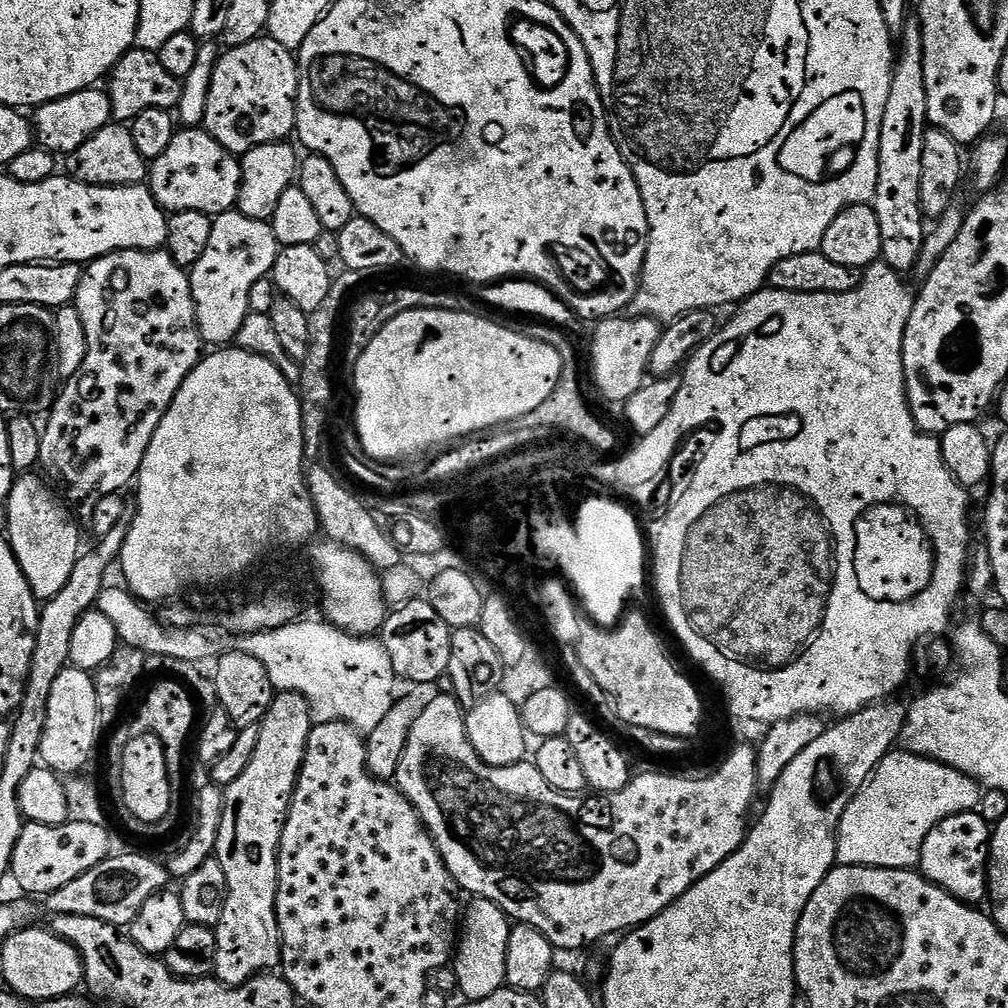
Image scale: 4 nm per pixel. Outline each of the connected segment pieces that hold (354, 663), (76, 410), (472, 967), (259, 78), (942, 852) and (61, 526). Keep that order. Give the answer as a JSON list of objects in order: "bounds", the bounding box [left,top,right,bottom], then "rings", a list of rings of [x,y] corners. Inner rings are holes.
[{"bounds":[235,620,398,733],"rings":[[[302,620],[269,632],[255,632],[252,636],[236,636],[235,651],[245,652],[258,658],[258,662],[266,666],[266,674],[270,674],[270,682],[277,692],[297,692],[308,699],[313,717],[319,723],[341,720],[360,729],[361,733],[372,732],[374,726],[378,726],[382,718],[386,718],[397,695],[398,677],[390,662],[390,654],[386,654],[383,643],[372,636],[351,636],[349,632],[335,628],[327,622],[319,624],[316,620]]]},{"bounds":[40,248,206,505],"rings":[[[128,248],[125,252],[111,252],[108,256],[99,256],[83,269],[80,285],[76,291],[74,306],[82,318],[82,326],[86,326],[88,349],[86,350],[84,364],[80,367],[78,375],[75,378],[69,379],[65,383],[68,384],[65,388],[63,385],[62,391],[57,395],[50,409],[50,415],[47,417],[47,419],[49,418],[48,429],[45,427],[42,432],[40,464],[42,468],[48,471],[49,477],[47,476],[47,479],[73,505],[88,503],[88,505],[91,505],[93,502],[106,498],[110,494],[124,490],[124,487],[128,483],[131,485],[137,479],[140,467],[142,466],[142,458],[154,438],[154,430],[158,430],[158,426],[162,422],[166,410],[174,402],[182,382],[196,369],[197,364],[200,363],[206,345],[200,338],[200,327],[196,321],[196,303],[192,297],[192,282],[189,273],[185,269],[179,268],[173,262],[172,256],[166,250],[139,252],[138,250],[130,250]]]},{"bounds":[454,898,512,1002],"rings":[[[479,898],[471,901],[472,905],[465,907],[462,912],[462,927],[458,932],[458,947],[454,953],[454,967],[456,970],[456,987],[459,995],[464,995],[468,1002],[490,998],[498,989],[505,987],[506,974],[506,946],[510,942],[512,924],[510,918],[500,907],[489,900]]]},{"bounds":[203,38,300,154],"rings":[[[270,38],[228,48],[216,62],[203,127],[227,152],[243,154],[263,144],[284,142],[296,127],[300,69],[295,55]]]},{"bounds":[918,811,992,905],"rings":[[[979,811],[963,812],[957,816],[946,818],[930,834],[926,834],[926,842],[922,842],[922,854],[918,871],[920,875],[931,883],[936,884],[942,890],[949,892],[954,898],[958,898],[963,904],[979,905],[980,899],[989,895],[988,891],[988,857],[992,843],[992,828],[990,824],[980,817]]]},{"bounds":[6,474,82,602],"rings":[[[20,474],[12,481],[12,489],[6,501],[6,539],[12,545],[18,566],[22,574],[26,574],[37,601],[47,602],[53,600],[70,582],[74,566],[80,561],[82,549],[80,528],[72,517],[73,509],[41,480],[36,474]]]}]

